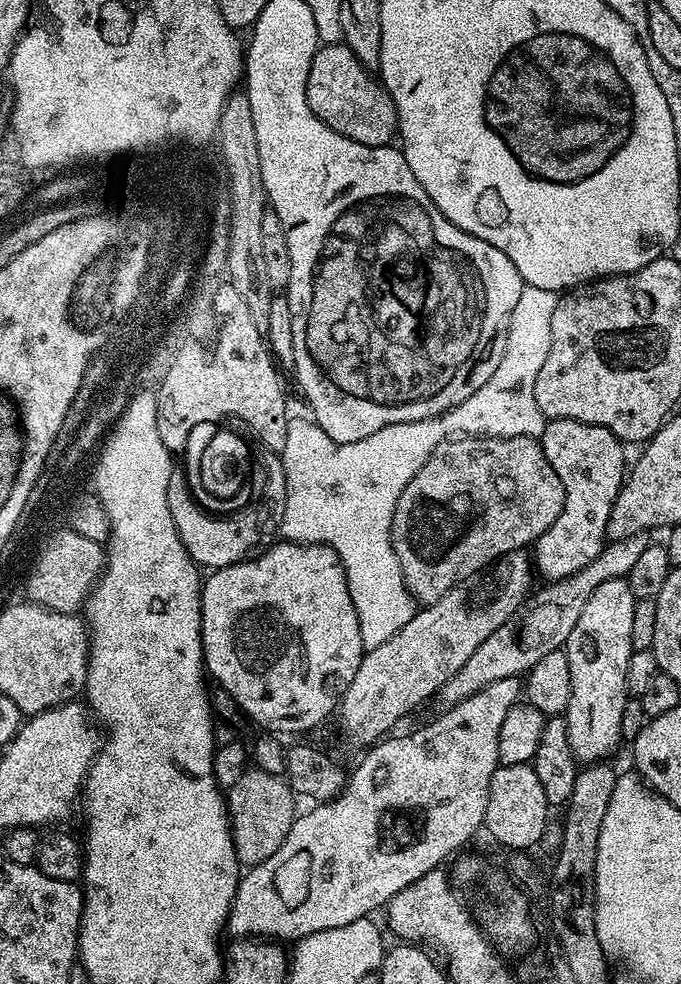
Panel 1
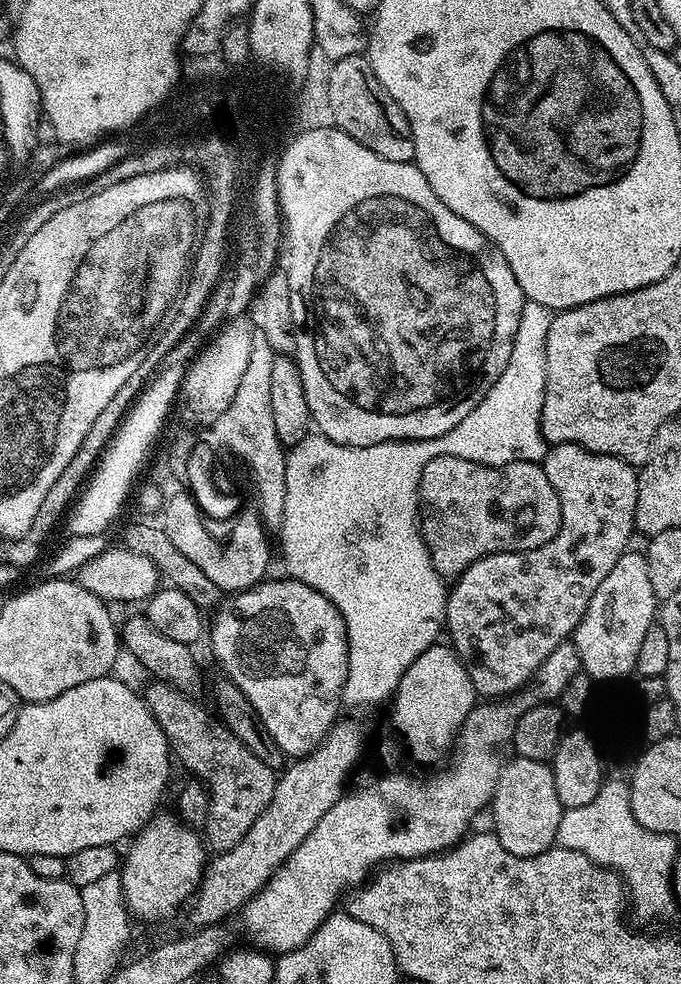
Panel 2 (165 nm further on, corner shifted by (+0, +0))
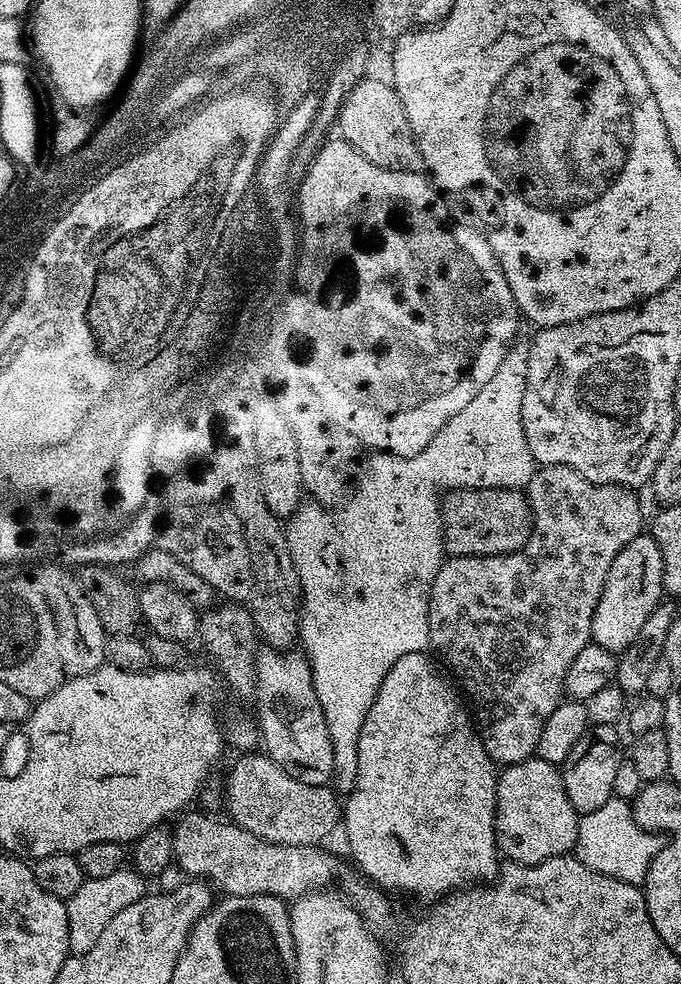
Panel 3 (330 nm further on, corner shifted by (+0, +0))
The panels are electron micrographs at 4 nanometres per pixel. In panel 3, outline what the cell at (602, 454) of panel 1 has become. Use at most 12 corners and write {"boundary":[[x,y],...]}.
{"boundary":[[526,485],[532,537],[445,559],[428,638],[500,766],[592,640],[633,489]]}

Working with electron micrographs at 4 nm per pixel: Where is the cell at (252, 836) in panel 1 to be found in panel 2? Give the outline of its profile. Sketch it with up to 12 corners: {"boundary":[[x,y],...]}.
{"boundary":[[165,680],[144,702],[208,789],[202,829],[234,850],[274,798],[277,773],[199,699]]}

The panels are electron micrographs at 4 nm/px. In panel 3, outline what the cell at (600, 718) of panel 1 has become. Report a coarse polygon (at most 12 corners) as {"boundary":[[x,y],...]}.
{"boundary":[[638,535],[614,558],[592,640],[623,652],[664,595],[662,554]]}

